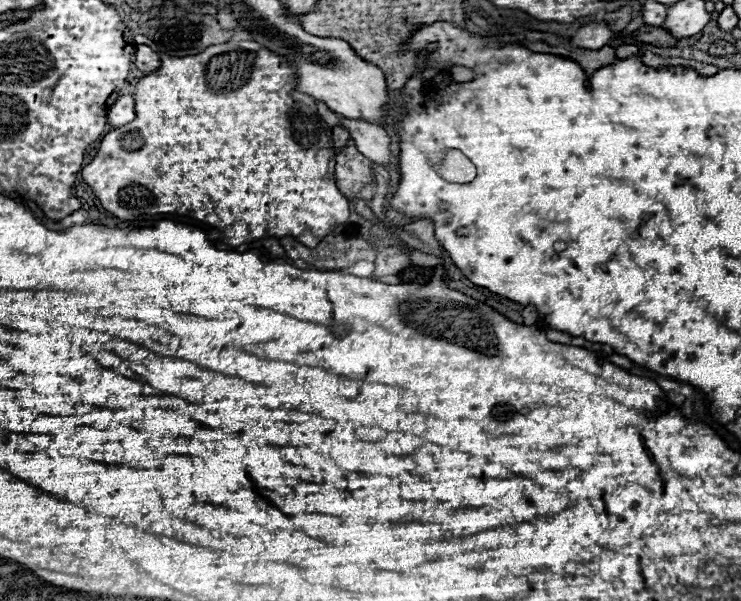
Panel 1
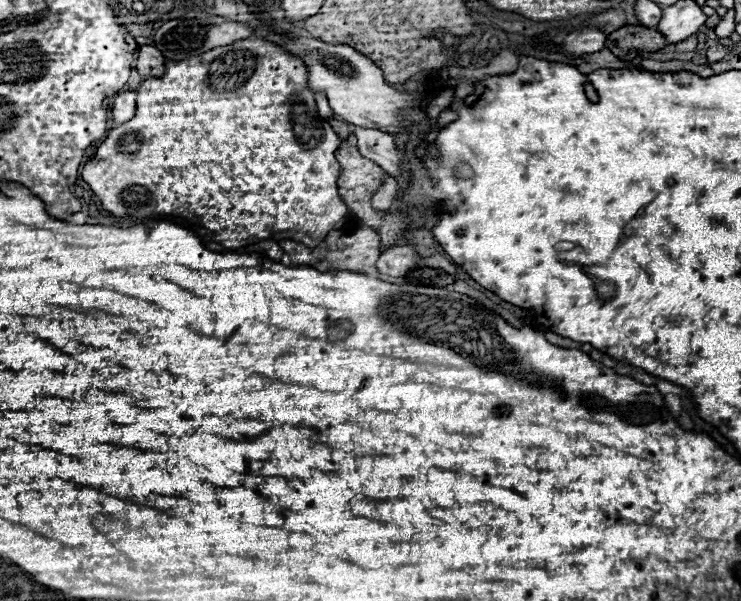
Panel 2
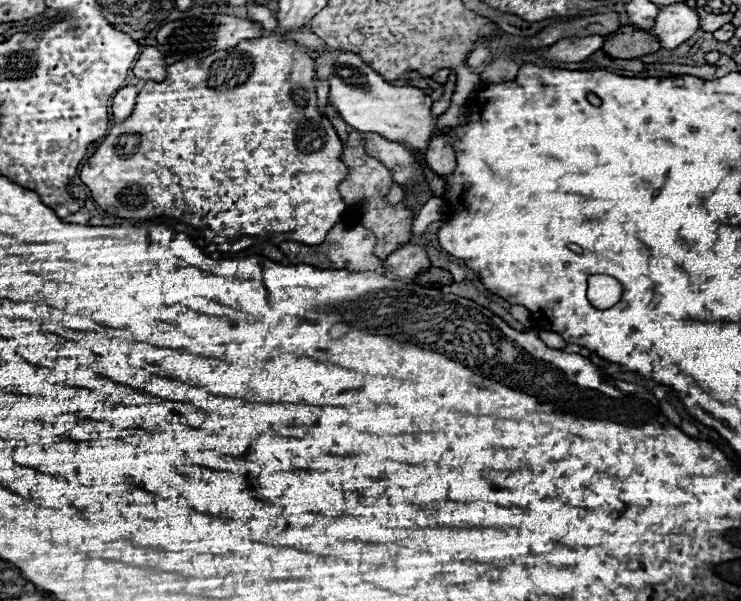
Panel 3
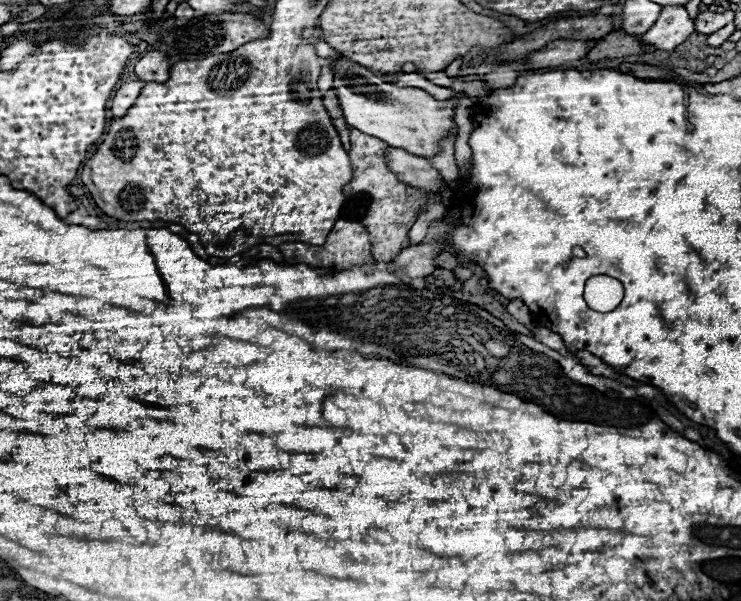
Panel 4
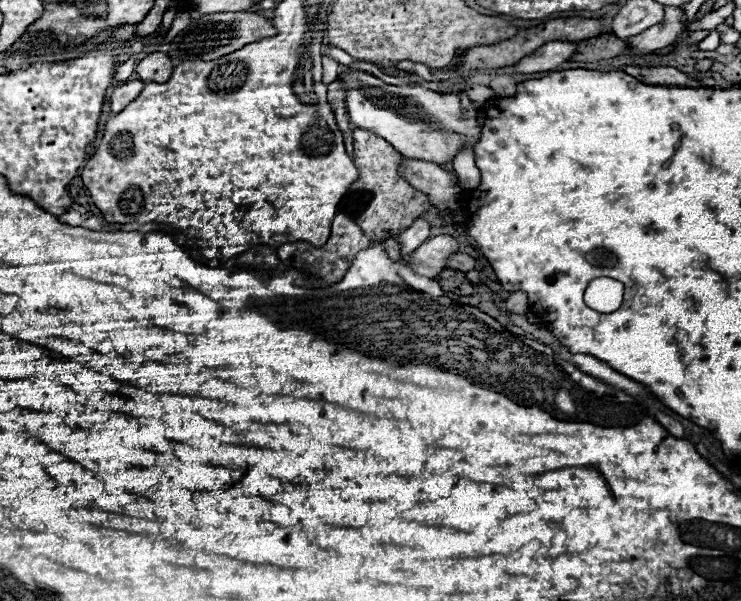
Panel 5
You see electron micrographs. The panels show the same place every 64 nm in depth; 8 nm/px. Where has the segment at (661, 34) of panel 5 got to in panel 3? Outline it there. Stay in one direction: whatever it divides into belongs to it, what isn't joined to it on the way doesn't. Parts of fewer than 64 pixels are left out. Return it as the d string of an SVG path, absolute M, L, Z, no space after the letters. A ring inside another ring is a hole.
M686 4L664 6L652 26L652 34L660 38L660 46L672 50L686 42L700 26L696 10L690 10Z

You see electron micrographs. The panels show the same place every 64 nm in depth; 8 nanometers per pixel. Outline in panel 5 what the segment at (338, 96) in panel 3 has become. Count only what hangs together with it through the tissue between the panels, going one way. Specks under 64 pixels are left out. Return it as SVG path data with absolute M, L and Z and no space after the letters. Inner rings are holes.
M346 70L340 82L348 86L346 108L350 122L358 128L380 134L402 156L444 166L454 160L462 148L474 148L480 130L484 128L486 104L462 108L458 94L440 94L422 86L390 86L380 78Z

